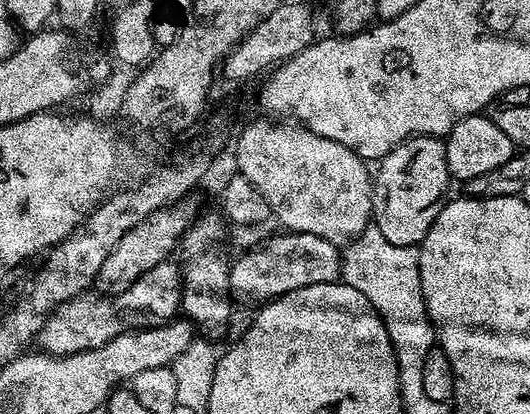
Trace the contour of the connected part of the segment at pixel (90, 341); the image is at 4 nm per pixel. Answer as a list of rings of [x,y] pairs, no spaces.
[[[166,261],[155,265],[131,289],[110,296],[86,293],[68,299],[50,315],[43,329],[37,334],[36,342],[46,355],[74,355],[80,351],[90,351],[99,345],[107,345],[115,337],[128,331],[139,331],[142,327],[158,327],[169,322],[178,314],[181,306],[181,271]]]

